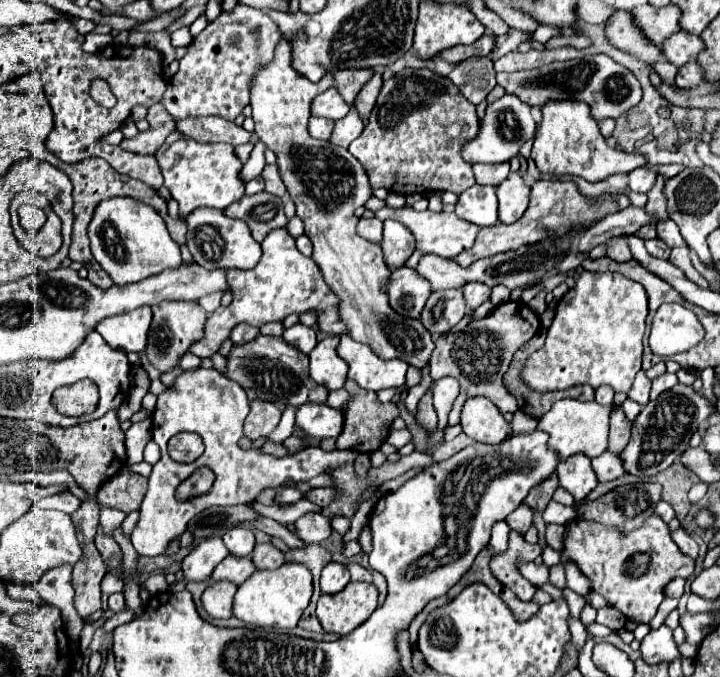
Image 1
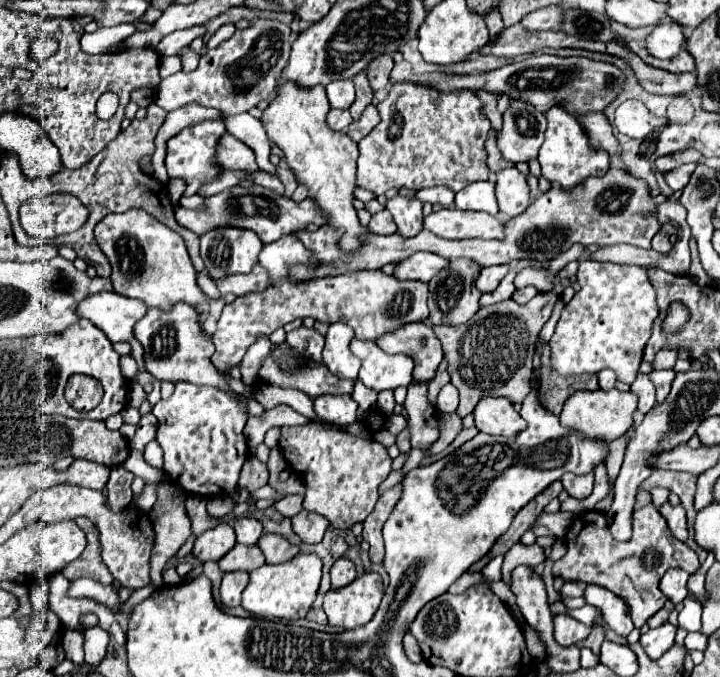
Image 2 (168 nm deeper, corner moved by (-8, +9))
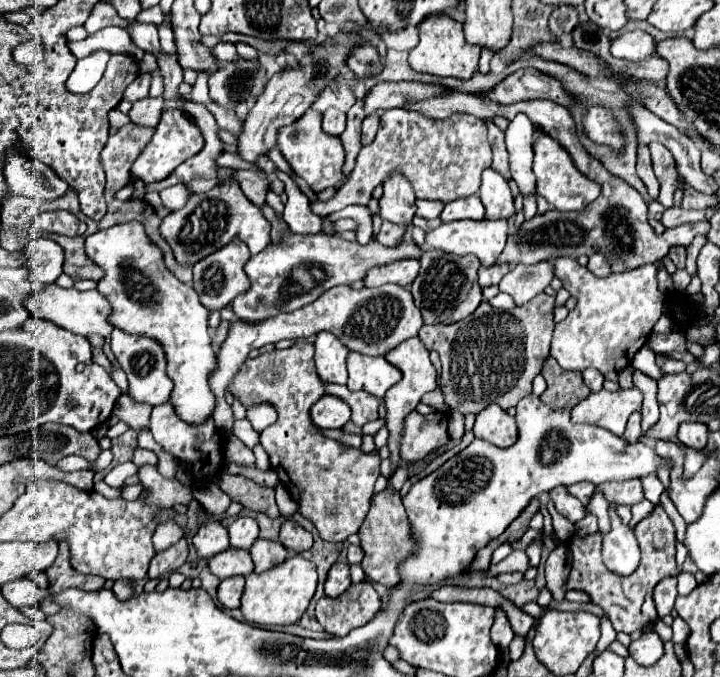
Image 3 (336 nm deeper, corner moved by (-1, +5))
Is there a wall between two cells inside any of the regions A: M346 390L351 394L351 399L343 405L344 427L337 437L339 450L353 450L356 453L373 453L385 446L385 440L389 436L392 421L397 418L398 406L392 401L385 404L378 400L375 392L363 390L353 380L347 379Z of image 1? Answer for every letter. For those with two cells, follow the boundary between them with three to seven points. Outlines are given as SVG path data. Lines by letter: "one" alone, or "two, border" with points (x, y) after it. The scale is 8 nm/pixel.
A: one

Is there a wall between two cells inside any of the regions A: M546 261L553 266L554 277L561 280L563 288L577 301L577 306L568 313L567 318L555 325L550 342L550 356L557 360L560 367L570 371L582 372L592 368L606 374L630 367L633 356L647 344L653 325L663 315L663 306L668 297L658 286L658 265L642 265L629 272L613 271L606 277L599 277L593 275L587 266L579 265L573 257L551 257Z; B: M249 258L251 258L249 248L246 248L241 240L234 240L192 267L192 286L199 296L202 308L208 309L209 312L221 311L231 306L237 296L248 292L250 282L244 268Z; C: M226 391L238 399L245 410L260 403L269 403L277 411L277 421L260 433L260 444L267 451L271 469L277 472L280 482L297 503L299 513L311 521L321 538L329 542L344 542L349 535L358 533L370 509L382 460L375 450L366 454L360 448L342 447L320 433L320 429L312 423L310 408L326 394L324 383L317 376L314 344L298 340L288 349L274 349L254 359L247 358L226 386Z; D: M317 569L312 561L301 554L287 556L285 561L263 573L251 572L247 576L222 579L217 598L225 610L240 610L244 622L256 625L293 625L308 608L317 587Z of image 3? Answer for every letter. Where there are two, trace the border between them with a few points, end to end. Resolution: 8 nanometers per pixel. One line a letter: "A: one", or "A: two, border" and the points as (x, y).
A: one
B: one
C: one
D: two, border (246, 576), (242, 595), (239, 599), (239, 608)

